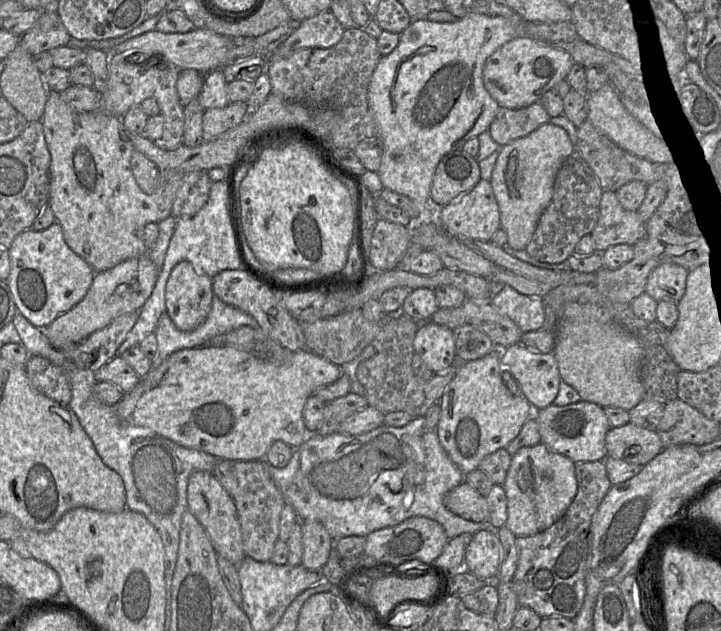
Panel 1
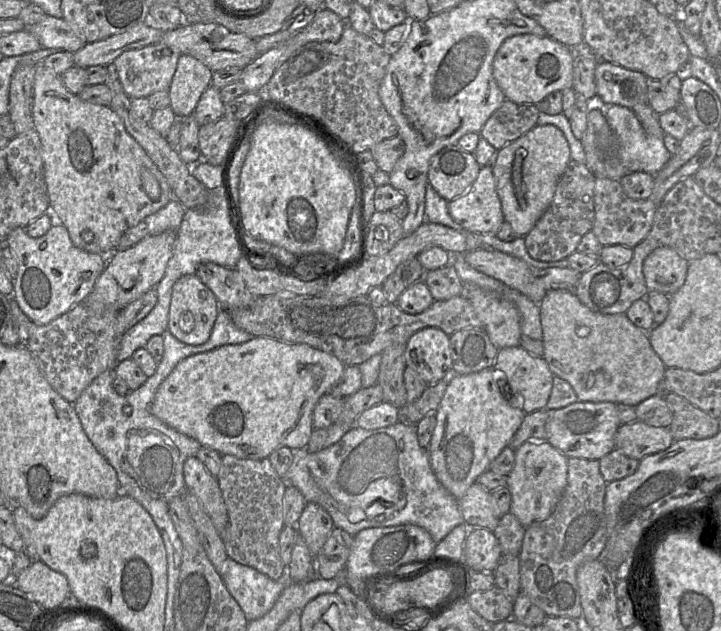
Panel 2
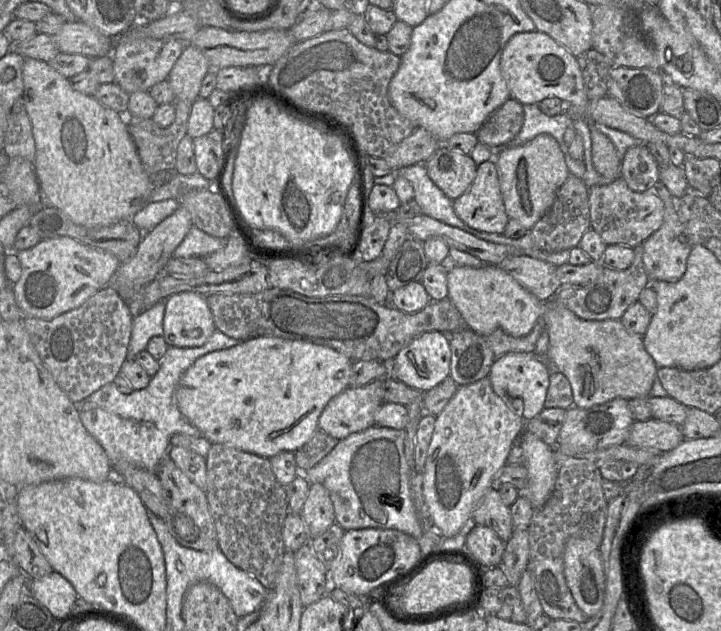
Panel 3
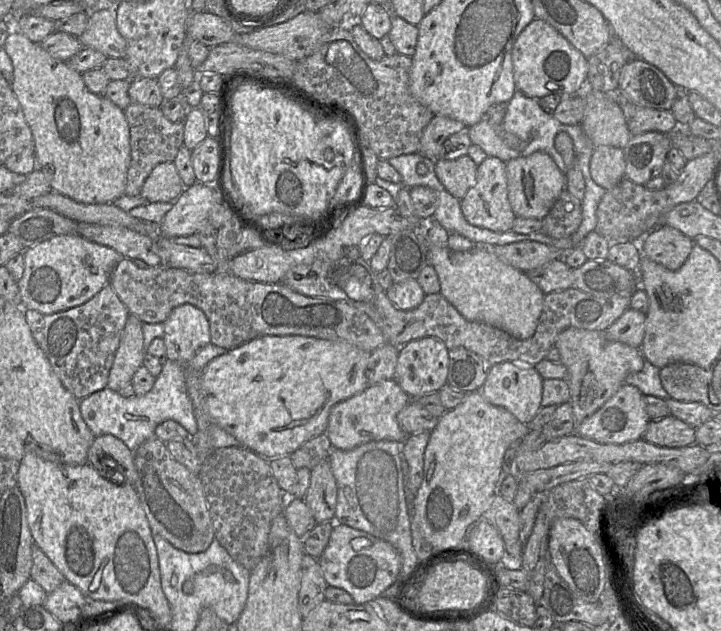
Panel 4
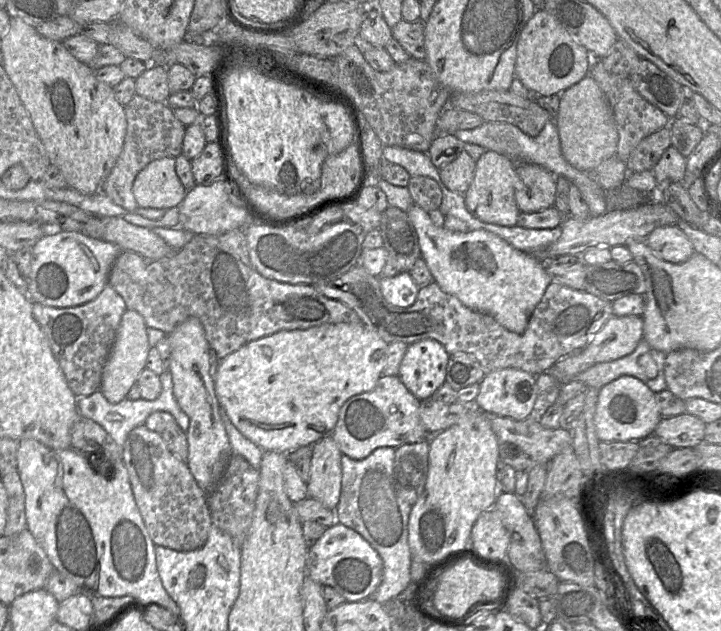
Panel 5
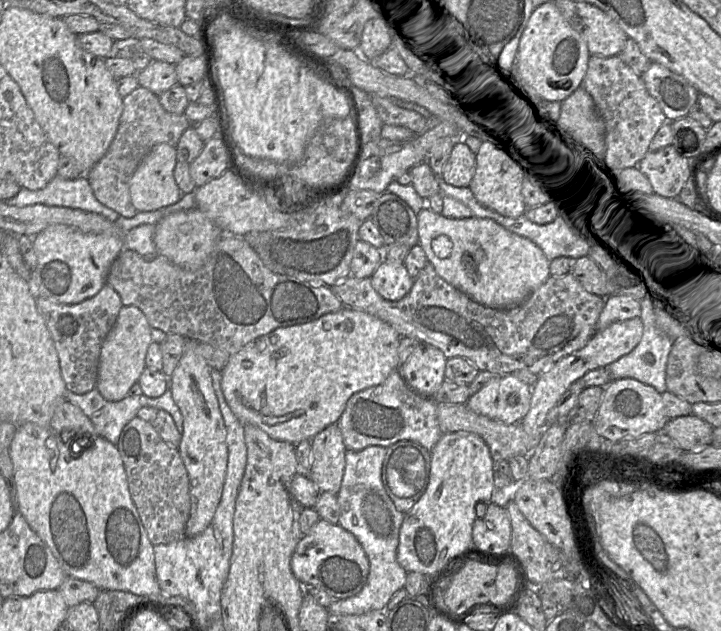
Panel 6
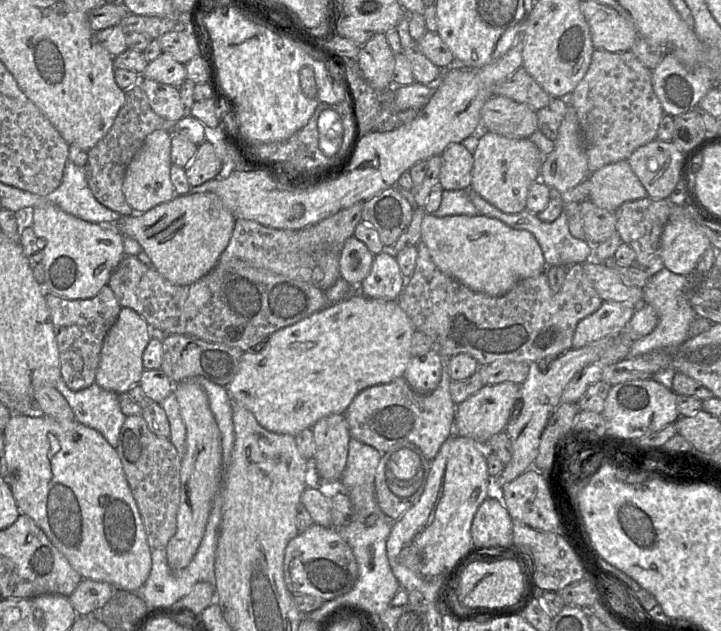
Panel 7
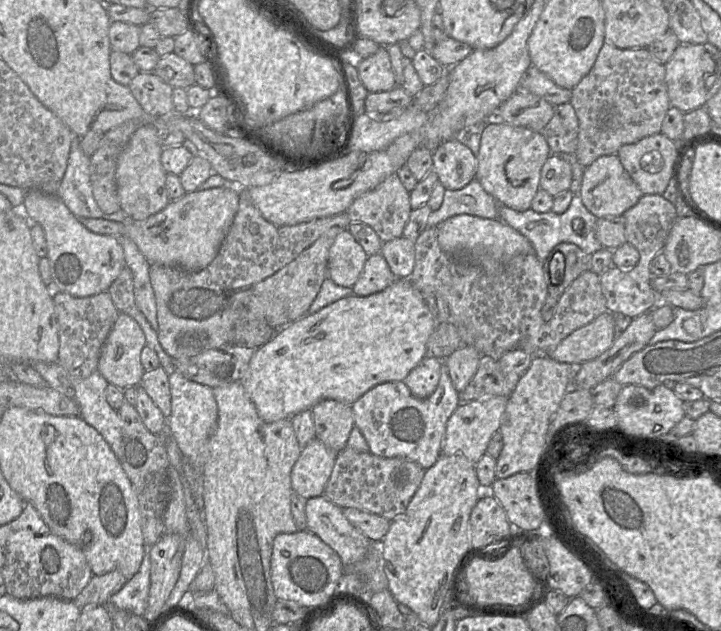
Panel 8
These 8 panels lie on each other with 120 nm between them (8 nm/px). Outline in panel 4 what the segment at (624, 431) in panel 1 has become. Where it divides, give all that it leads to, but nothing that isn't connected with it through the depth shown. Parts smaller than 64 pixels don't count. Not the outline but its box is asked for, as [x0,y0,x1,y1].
[642,415,696,448]

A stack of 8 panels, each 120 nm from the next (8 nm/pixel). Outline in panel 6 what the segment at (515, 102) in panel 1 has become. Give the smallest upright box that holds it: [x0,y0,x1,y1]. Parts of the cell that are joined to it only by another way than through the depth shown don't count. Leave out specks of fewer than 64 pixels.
[518,2,591,101]

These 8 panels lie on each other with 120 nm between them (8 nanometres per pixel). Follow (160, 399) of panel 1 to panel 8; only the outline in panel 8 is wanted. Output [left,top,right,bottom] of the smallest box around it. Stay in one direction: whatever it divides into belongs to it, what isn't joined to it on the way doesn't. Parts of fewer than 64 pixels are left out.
[239,279,437,423]

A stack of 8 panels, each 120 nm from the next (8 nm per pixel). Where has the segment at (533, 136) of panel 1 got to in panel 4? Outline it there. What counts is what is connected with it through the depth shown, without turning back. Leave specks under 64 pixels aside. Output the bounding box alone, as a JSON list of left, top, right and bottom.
[506,152,566,219]

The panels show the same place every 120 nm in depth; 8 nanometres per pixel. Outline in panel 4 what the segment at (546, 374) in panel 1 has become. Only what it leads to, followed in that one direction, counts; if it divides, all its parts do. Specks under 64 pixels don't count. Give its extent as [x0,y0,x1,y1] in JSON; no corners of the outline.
[477,361,543,424]

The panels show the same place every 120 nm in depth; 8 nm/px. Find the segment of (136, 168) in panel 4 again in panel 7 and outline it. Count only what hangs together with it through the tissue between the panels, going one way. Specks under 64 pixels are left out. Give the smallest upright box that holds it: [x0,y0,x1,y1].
[85,85,175,216]

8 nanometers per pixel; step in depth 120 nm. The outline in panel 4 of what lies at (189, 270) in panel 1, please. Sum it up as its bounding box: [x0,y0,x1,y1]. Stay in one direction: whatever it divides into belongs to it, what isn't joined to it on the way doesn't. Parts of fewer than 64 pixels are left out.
[164,304,211,365]

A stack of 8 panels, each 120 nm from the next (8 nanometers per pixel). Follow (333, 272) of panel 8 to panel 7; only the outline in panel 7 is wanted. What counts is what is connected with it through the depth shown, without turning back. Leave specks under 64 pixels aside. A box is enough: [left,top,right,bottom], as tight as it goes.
[340,236,374,286]

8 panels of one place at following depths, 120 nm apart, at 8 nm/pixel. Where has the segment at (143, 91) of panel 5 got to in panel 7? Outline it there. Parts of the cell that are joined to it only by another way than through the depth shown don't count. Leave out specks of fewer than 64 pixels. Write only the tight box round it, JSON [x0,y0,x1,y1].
[140,53,187,88]

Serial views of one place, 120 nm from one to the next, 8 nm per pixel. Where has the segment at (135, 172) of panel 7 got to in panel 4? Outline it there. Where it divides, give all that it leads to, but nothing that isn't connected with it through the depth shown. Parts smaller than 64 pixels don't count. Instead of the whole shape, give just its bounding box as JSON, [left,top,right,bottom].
[140,162,184,203]

